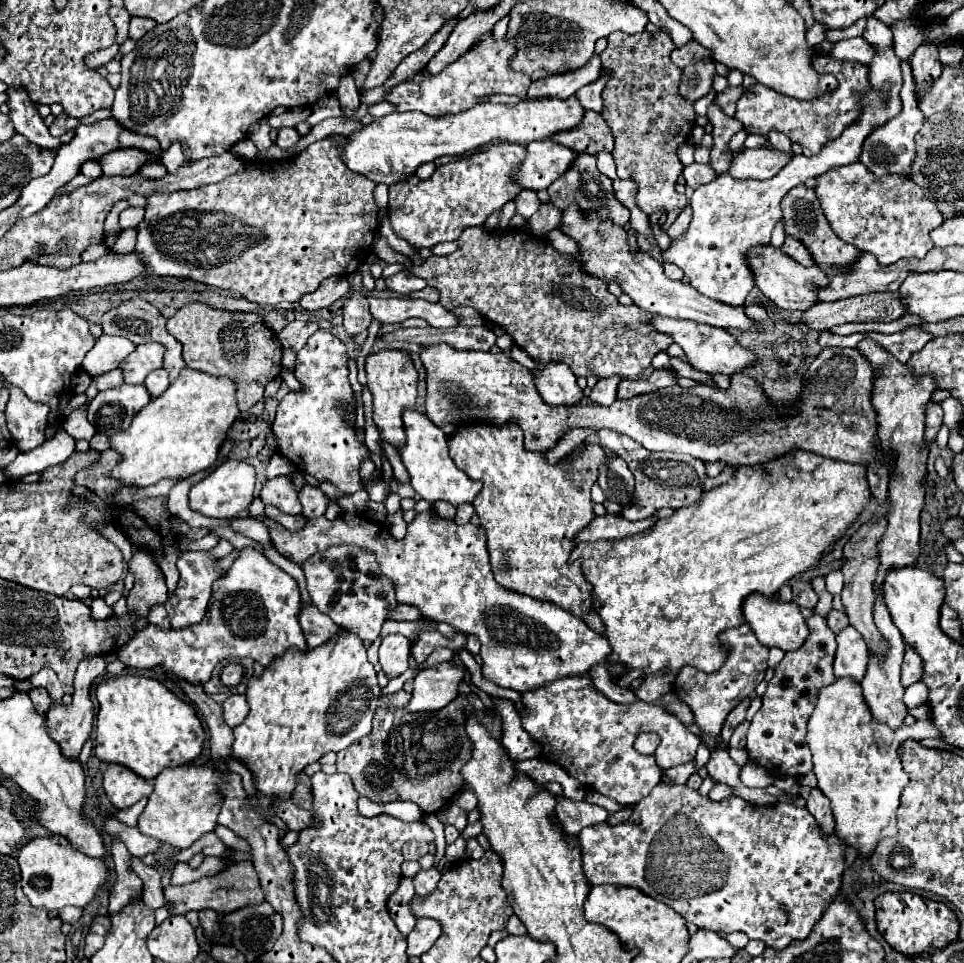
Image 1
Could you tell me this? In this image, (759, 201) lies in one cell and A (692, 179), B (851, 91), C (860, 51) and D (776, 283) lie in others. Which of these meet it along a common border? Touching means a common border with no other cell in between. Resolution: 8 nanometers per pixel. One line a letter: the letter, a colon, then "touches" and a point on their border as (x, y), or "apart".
A: touches (706, 183)
B: touches (852, 123)
C: touches (871, 45)
D: touches (748, 267)

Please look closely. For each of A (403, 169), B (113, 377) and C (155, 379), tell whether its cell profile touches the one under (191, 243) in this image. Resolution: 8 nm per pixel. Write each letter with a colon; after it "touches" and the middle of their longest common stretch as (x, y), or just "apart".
A: touches (351, 169)
B: apart
C: apart

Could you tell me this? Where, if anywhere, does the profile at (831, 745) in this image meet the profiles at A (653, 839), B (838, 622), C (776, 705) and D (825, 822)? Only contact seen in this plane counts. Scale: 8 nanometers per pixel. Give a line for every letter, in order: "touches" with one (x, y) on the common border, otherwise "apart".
A: touches (840, 837)
B: apart
C: touches (809, 718)
D: touches (830, 806)

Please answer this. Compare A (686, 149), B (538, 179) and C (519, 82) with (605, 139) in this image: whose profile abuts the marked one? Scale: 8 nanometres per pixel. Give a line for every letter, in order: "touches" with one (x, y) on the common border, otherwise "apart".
A: apart
B: touches (564, 145)
C: apart

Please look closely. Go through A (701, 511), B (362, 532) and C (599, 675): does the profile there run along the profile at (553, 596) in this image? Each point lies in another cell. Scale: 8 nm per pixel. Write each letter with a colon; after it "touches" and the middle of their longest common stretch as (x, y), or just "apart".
A: touches (582, 574)
B: touches (516, 591)
C: apart

